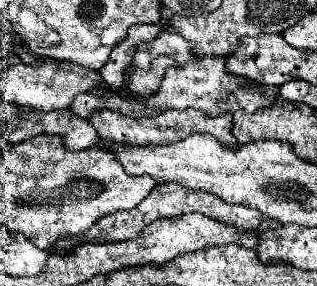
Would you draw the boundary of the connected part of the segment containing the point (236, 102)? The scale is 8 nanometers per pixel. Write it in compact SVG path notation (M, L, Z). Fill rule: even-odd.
M161 31L153 41L149 43L139 43L137 53L133 57L131 67L141 67L149 69L149 63L157 55L169 55L179 65L169 67L165 71L165 77L161 81L159 91L143 101L149 107L159 107L159 109L193 109L203 111L209 116L217 116L226 112L234 113L239 109L245 109L247 113L271 105L271 101L265 97L263 87L257 83L249 83L245 77L235 77L233 73L227 73L225 69L225 57L217 59L207 59L207 57L197 57L193 53L193 46L177 33L165 33Z

